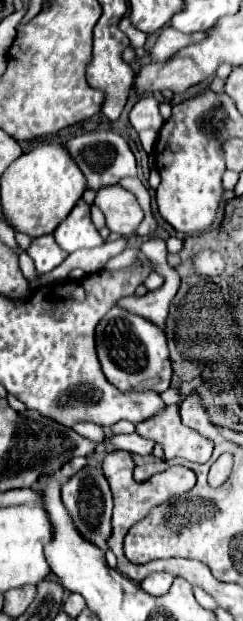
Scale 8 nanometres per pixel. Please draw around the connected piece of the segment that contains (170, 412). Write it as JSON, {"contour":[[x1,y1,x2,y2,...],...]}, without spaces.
{"contour":[[165,406,165,412,159,412,153,420,139,422,137,434,161,444,167,461,181,456,188,461,204,464,214,448,213,442,181,424,179,406]]}

